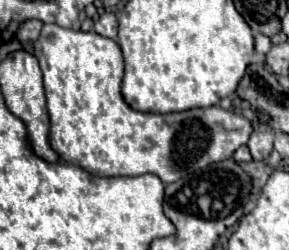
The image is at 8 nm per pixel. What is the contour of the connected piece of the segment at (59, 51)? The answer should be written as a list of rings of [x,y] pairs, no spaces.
[[[44,24],[38,40],[30,42],[30,46],[44,74],[46,104],[50,116],[50,146],[62,162],[68,162],[72,166],[80,164],[82,170],[94,176],[110,178],[156,174],[164,184],[170,184],[192,172],[198,172],[200,168],[206,168],[216,160],[232,158],[232,154],[240,146],[244,146],[254,132],[252,122],[246,116],[234,114],[232,110],[222,110],[220,106],[194,108],[172,114],[150,114],[132,110],[120,94],[120,84],[124,76],[122,50],[114,40],[104,38],[96,32],[74,32],[56,24]]]

